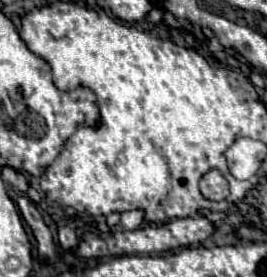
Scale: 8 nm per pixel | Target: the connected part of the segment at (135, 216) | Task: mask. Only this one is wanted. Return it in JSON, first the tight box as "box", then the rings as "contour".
{"box":[120,209,144,229],"contour":[[[134,209],[134,211],[124,211],[120,225],[124,229],[138,229],[144,223],[144,211],[142,209]]]}

